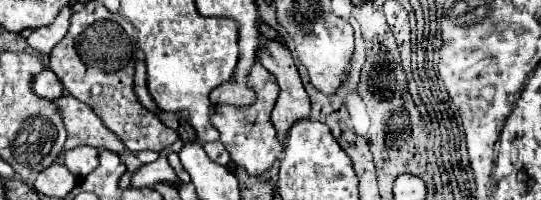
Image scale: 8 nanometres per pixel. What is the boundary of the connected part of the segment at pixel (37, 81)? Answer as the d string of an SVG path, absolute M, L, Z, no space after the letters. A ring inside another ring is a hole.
M47 68L43 72L39 72L37 76L33 76L31 80L31 90L41 96L41 98L47 98L47 100L53 100L55 96L61 96L63 94L63 86L59 84L57 76Z

